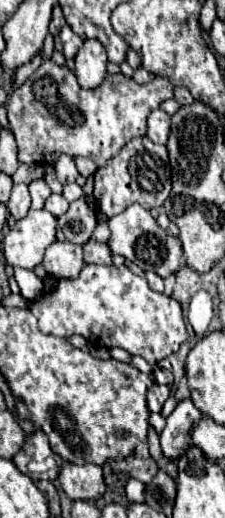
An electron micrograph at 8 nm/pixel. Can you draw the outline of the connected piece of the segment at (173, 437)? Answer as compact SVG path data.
M192 399L178 401L176 409L166 419L166 427L160 435L162 451L170 459L178 459L178 455L188 449L190 445L190 433L196 425L196 421L202 419L202 413L194 407Z

